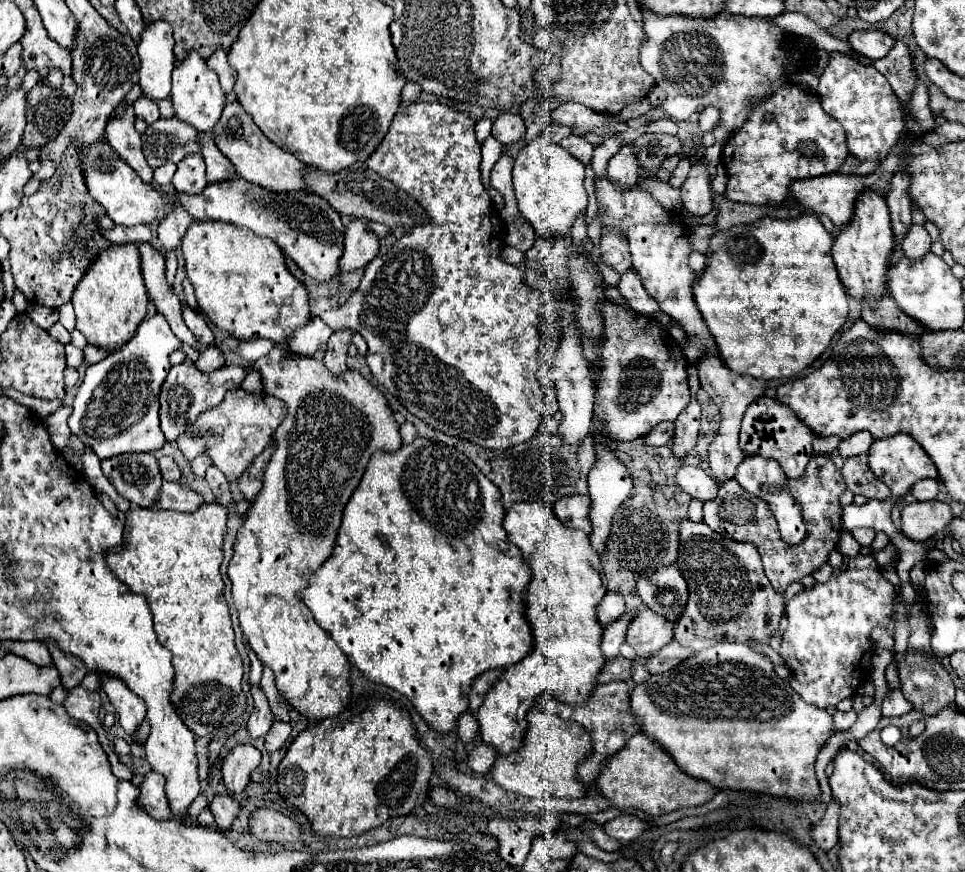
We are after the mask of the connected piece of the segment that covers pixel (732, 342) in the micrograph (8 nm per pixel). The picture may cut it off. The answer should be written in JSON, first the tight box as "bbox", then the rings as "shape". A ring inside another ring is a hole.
{"bbox":[693,215,847,379],"shape":[[[803,215],[793,221],[765,217],[757,225],[749,227],[755,229],[747,229],[747,235],[745,229],[731,229],[731,235],[735,233],[735,237],[743,237],[735,247],[729,247],[729,237],[725,233],[713,235],[711,249],[707,253],[709,265],[693,283],[693,299],[711,337],[715,339],[721,359],[731,371],[759,379],[793,377],[829,347],[831,337],[847,317],[847,295],[831,257],[833,237],[823,229],[815,215]],[[749,241],[755,241],[757,245],[759,255],[755,259],[749,259],[753,257],[749,253]]]}

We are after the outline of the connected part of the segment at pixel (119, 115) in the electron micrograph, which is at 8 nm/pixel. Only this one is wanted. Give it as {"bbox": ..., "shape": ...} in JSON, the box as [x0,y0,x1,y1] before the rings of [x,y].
{"bbox":[107,103,153,183],"shape":[[[121,103],[117,107],[117,111],[113,113],[113,117],[107,123],[107,143],[111,145],[111,149],[115,149],[115,153],[119,153],[119,157],[123,157],[123,161],[145,181],[151,183],[153,181],[153,169],[147,165],[143,153],[141,153],[141,137],[137,133],[137,129],[133,127],[135,115],[131,113],[129,103]]]}

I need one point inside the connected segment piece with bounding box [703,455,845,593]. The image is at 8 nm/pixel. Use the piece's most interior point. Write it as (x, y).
(737, 514)

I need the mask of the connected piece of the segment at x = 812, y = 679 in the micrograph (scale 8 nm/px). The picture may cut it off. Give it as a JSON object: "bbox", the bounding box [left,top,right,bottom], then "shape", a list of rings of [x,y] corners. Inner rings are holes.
{"bbox":[779,555,893,709],"shape":[[[857,555],[847,563],[847,569],[841,571],[839,577],[831,577],[823,585],[817,583],[813,589],[805,589],[787,603],[785,613],[789,619],[789,627],[785,631],[785,639],[781,641],[779,655],[791,669],[789,683],[803,697],[803,701],[825,709],[829,705],[835,707],[839,701],[851,697],[857,691],[857,673],[869,673],[871,665],[873,645],[869,633],[875,625],[887,625],[885,619],[889,619],[891,615],[891,603],[893,585],[883,579],[881,567],[871,555]]]}

